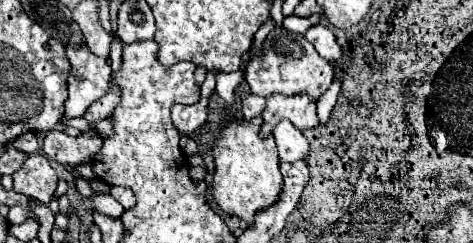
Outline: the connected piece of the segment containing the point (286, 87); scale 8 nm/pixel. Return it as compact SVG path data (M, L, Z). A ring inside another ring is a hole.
M276 28L266 36L260 52L248 62L246 74L246 82L252 94L264 98L272 96L274 92L282 92L286 96L308 94L310 98L320 98L334 78L334 66L328 60L320 58L314 46L304 38L304 34L290 32L286 28Z

